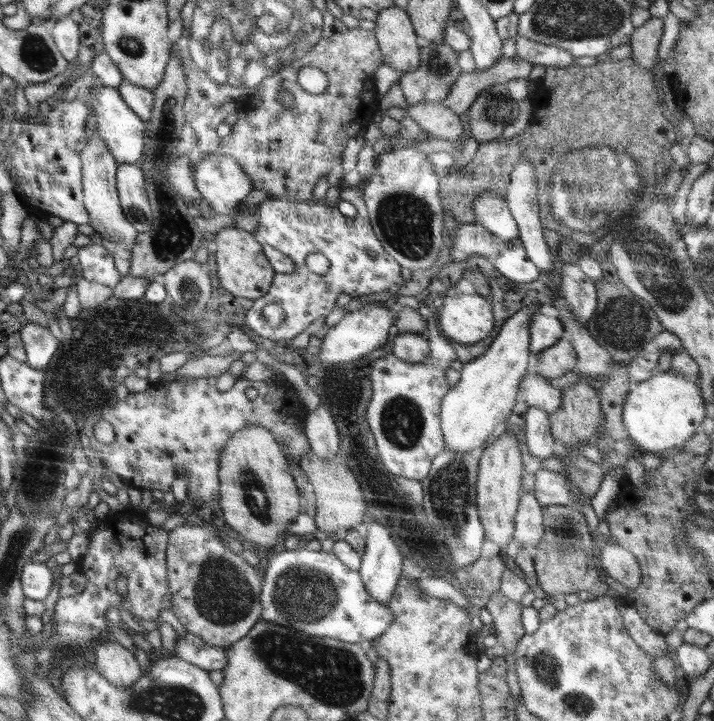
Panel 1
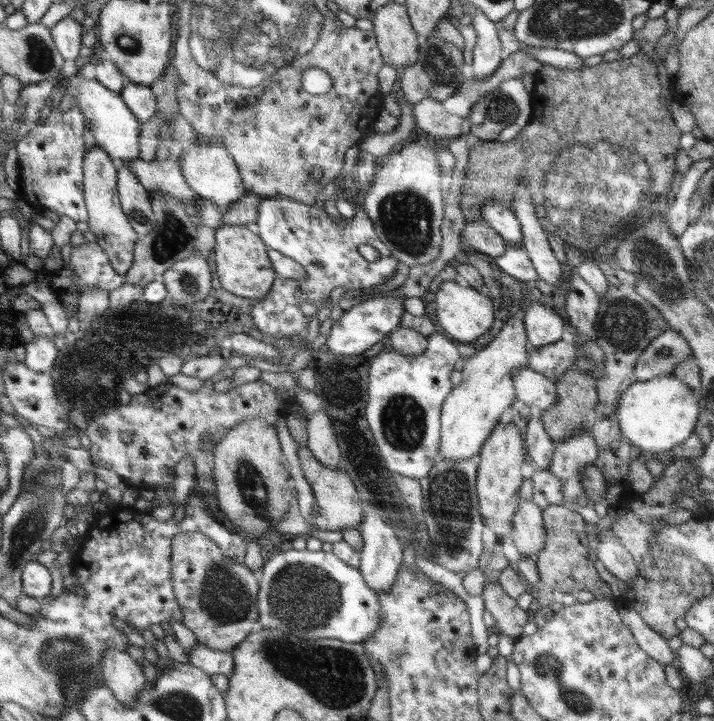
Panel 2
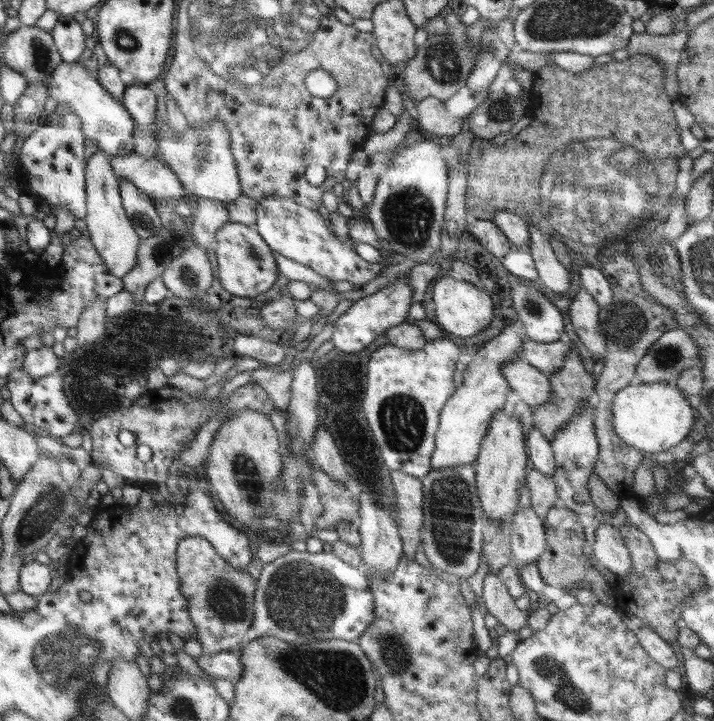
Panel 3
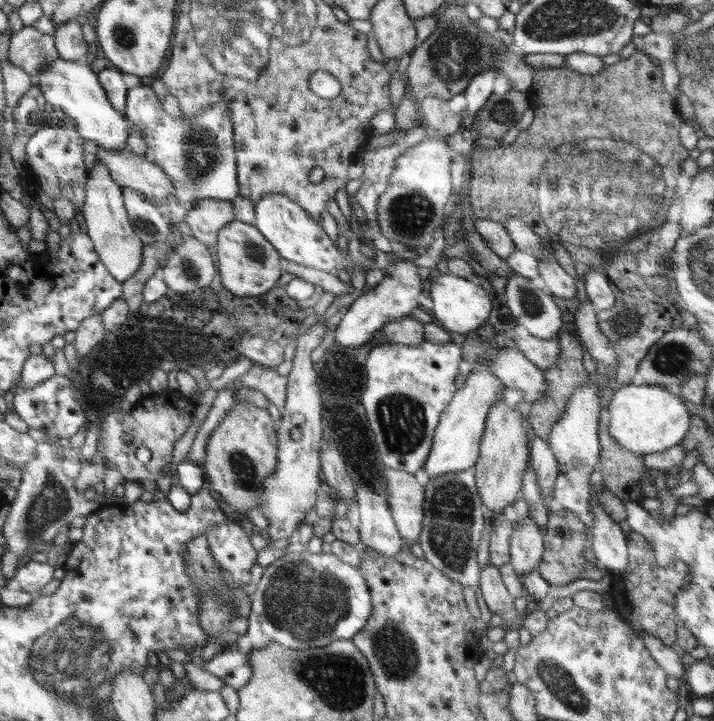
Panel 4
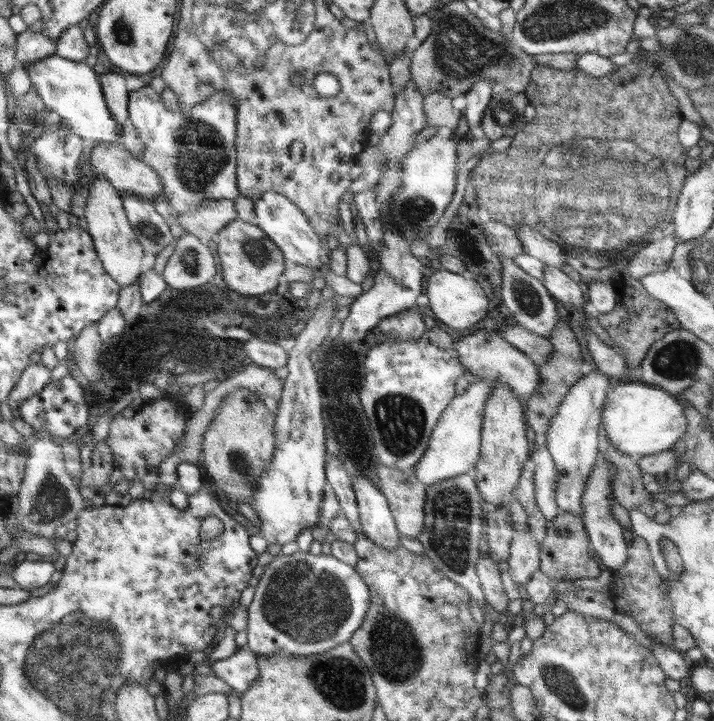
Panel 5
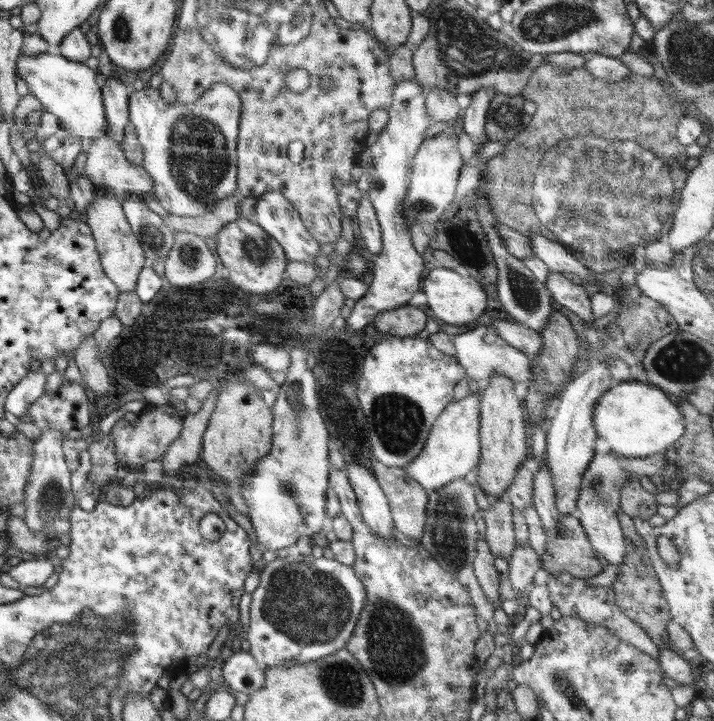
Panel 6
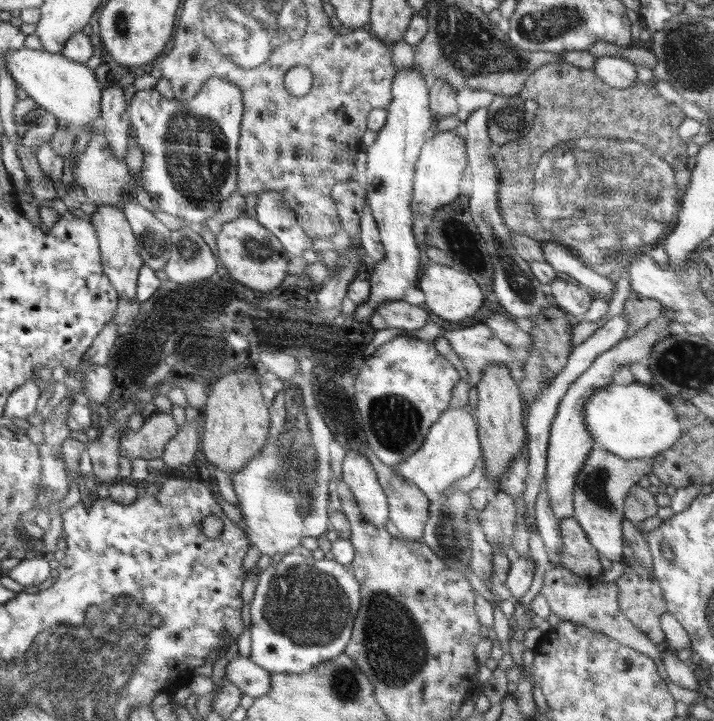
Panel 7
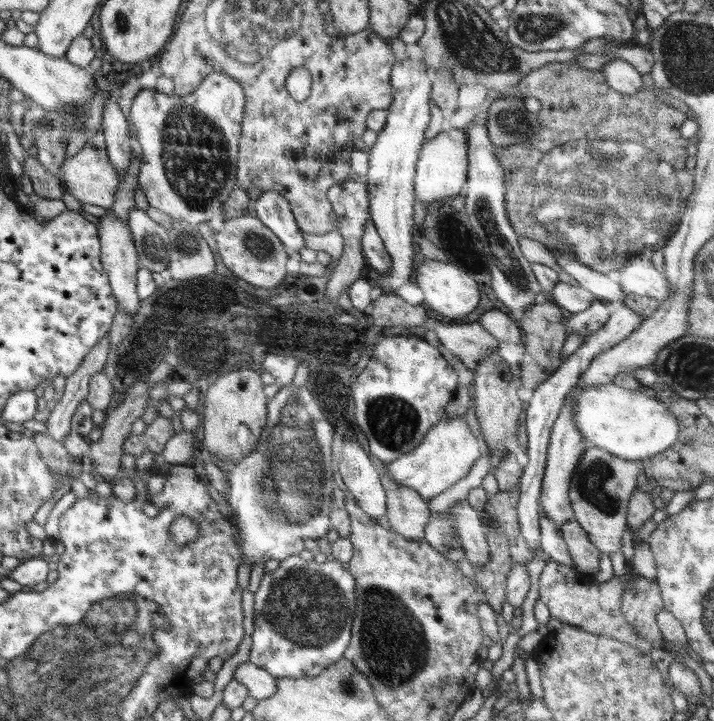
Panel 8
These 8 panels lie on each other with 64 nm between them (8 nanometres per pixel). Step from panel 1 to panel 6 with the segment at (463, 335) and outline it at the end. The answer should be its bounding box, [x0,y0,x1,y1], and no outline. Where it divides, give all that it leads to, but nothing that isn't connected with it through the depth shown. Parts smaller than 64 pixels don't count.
[421,266,487,326]

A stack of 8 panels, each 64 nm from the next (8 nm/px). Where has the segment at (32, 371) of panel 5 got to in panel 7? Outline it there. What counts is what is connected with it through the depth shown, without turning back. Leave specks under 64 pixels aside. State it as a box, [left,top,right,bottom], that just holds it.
[3,378,40,419]

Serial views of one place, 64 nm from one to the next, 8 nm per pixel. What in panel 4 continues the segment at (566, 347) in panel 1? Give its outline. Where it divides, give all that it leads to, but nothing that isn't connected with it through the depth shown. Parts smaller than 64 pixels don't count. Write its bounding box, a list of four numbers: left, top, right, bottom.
[510,331,561,372]

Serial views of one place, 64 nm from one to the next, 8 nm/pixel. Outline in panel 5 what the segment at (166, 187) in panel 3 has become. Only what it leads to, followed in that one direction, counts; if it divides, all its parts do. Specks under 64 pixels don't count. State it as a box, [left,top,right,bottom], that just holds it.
[90,139,163,198]

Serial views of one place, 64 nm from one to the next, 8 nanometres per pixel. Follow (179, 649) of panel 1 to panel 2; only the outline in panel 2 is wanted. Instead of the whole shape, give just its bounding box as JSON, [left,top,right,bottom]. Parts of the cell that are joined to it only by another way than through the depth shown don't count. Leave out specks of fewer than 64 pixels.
[188,643,234,678]

